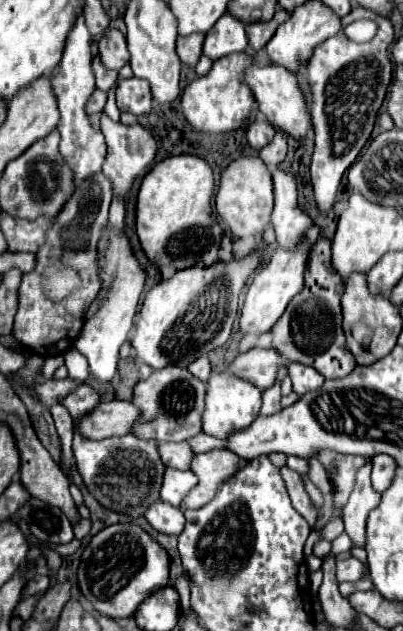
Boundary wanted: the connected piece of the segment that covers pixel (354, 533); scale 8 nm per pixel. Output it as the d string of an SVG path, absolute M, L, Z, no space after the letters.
M365 463L365 467L359 467L355 487L351 491L351 497L343 509L343 523L345 533L351 537L355 547L365 545L365 521L371 509L375 509L381 501L381 495L373 491L371 487L371 463Z

